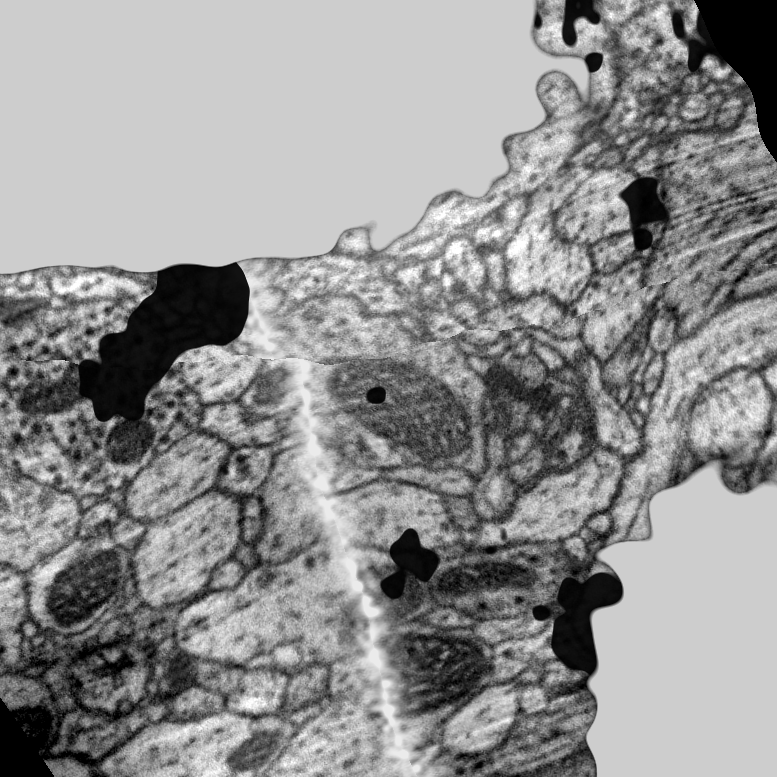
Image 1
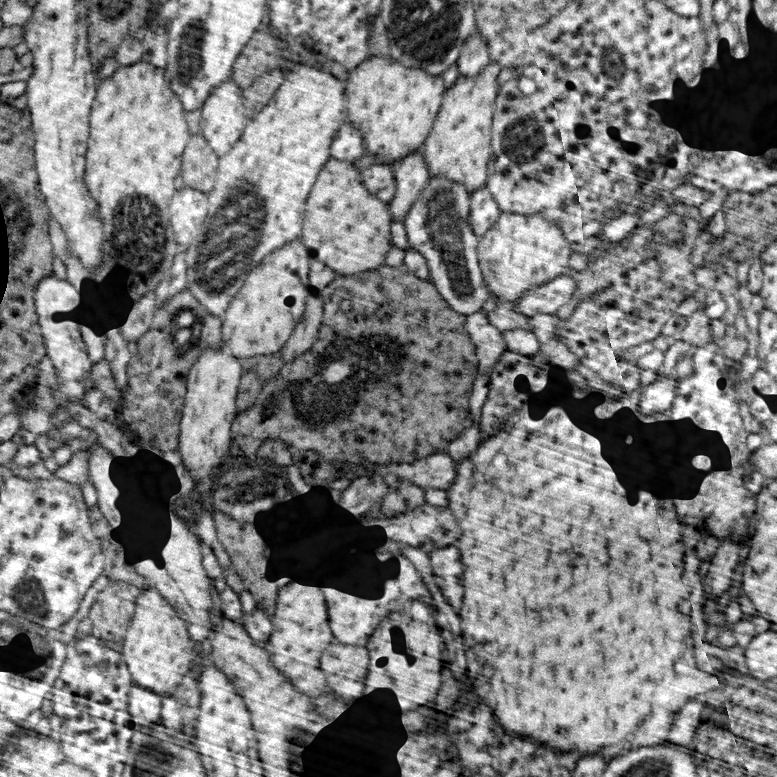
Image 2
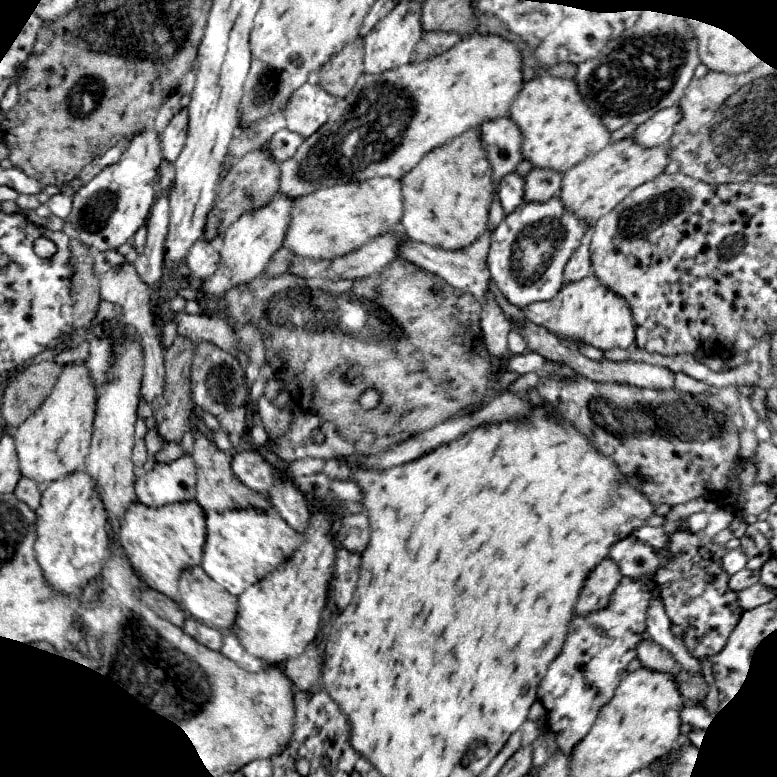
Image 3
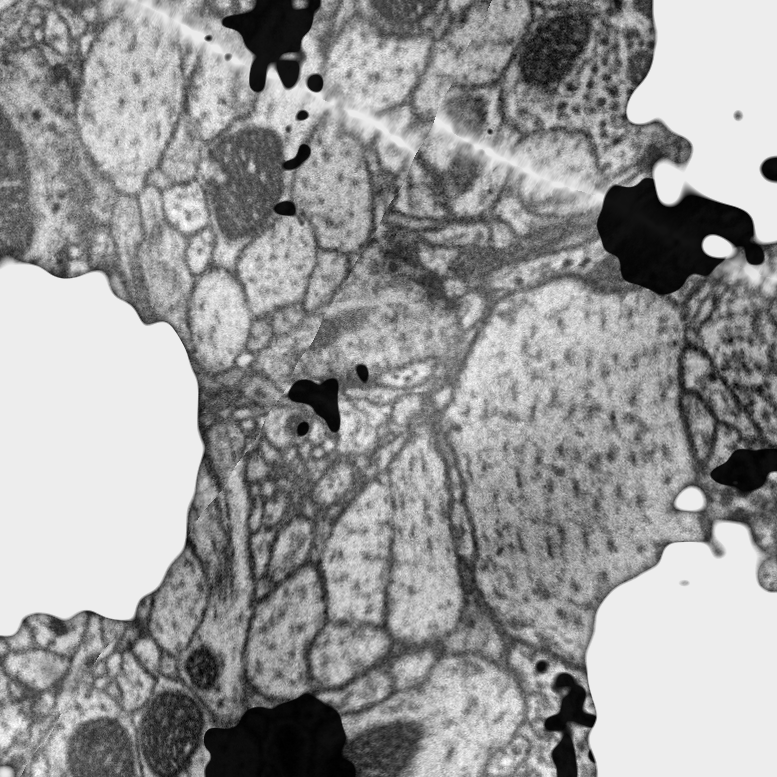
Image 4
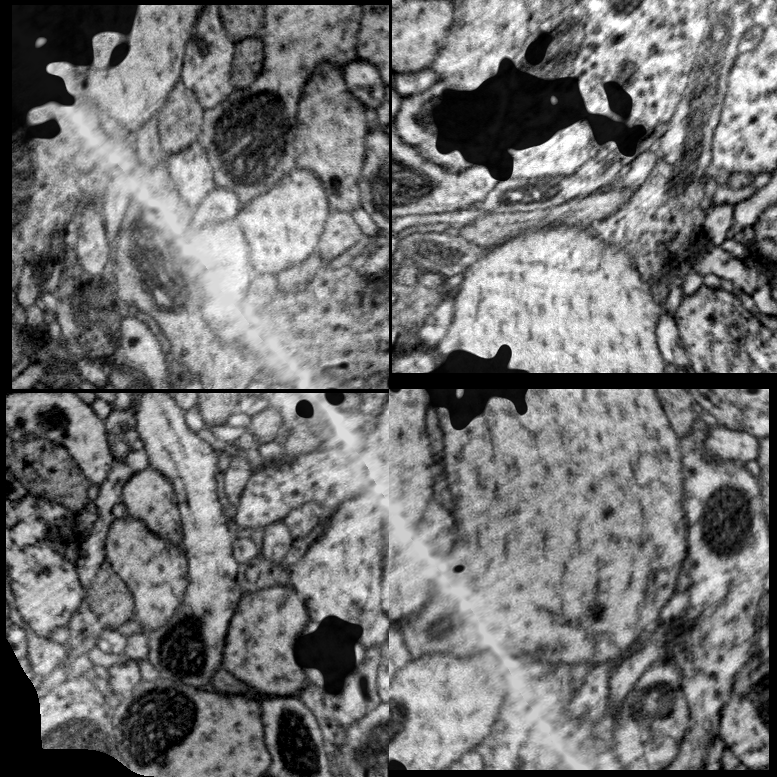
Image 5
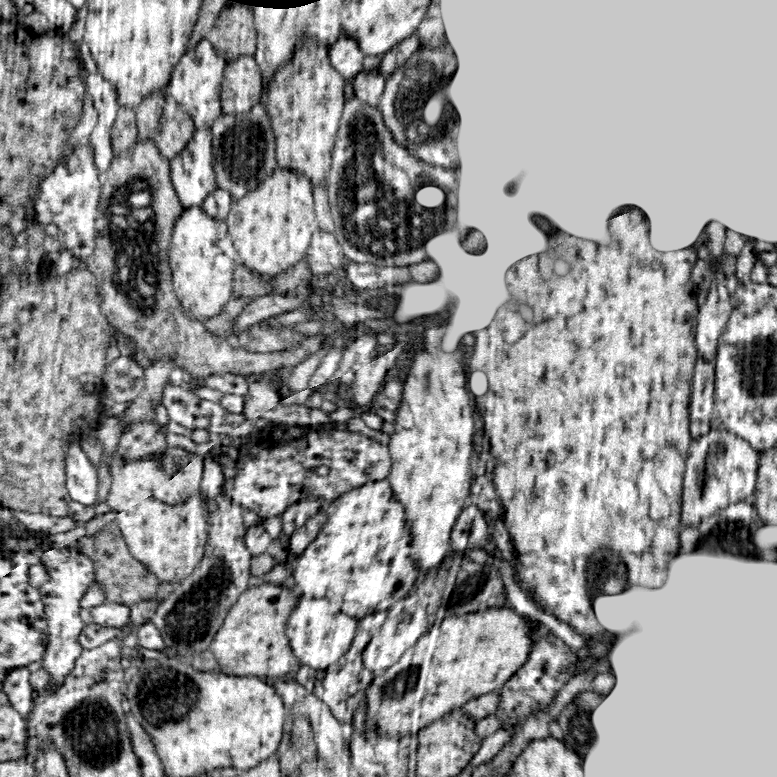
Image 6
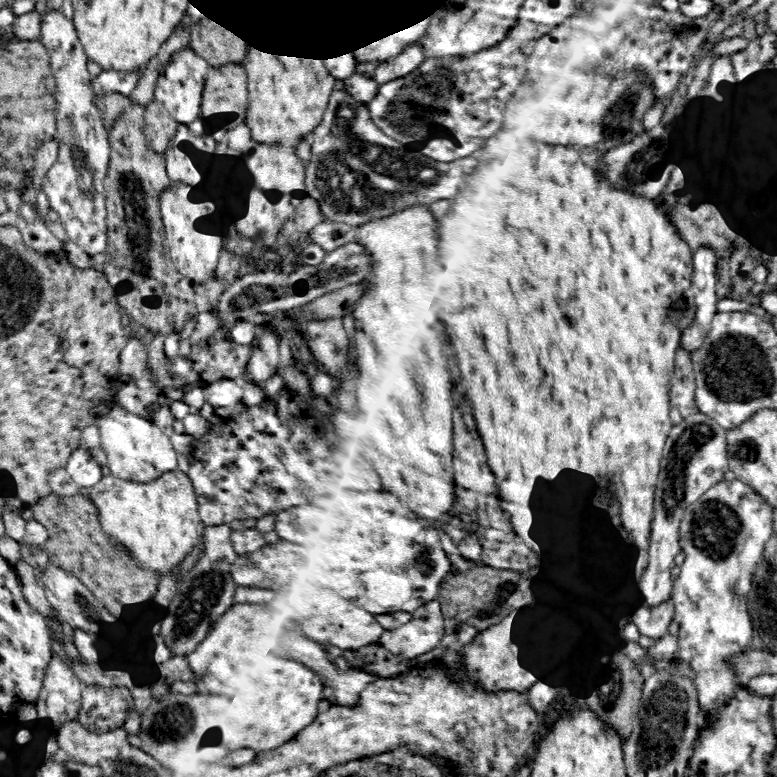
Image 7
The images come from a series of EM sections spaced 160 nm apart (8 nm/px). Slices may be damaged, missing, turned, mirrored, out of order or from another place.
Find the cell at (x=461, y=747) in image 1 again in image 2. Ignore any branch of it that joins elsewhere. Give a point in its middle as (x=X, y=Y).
(x=58, y=301)

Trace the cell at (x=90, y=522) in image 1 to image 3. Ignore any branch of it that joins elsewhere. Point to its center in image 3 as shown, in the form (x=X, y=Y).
(x=657, y=131)

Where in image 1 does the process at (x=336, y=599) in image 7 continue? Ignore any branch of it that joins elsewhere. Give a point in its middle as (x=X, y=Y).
(x=610, y=254)

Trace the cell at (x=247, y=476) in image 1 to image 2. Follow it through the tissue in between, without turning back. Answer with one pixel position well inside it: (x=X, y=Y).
(x=412, y=172)

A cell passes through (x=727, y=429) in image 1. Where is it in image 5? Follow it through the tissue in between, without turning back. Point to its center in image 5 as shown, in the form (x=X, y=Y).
(x=156, y=571)

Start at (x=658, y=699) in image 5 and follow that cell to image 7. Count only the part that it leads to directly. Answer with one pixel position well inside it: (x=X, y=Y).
(x=656, y=755)

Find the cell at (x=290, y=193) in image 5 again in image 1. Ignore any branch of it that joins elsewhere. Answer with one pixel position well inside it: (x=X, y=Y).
(x=391, y=514)

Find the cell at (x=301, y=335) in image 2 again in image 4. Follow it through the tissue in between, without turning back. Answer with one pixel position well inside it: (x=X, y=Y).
(x=333, y=266)

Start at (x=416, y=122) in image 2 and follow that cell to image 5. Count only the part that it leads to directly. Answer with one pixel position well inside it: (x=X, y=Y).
(x=398, y=25)

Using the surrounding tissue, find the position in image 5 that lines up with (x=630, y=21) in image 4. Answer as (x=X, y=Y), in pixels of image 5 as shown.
(x=614, y=21)

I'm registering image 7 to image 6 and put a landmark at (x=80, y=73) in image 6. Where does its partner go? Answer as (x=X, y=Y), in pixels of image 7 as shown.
(x=65, y=76)

